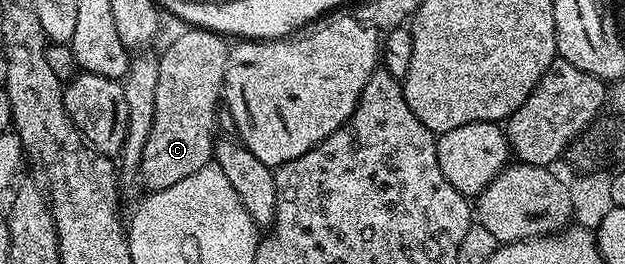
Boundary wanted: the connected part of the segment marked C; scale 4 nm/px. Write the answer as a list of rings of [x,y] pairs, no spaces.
[[[191,26],[183,31],[187,32],[157,56],[157,110],[139,167],[140,177],[145,178],[151,192],[160,192],[181,182],[181,178],[189,178],[189,174],[197,174],[212,163],[215,151],[217,109],[223,95],[229,44],[220,33],[205,28]]]

